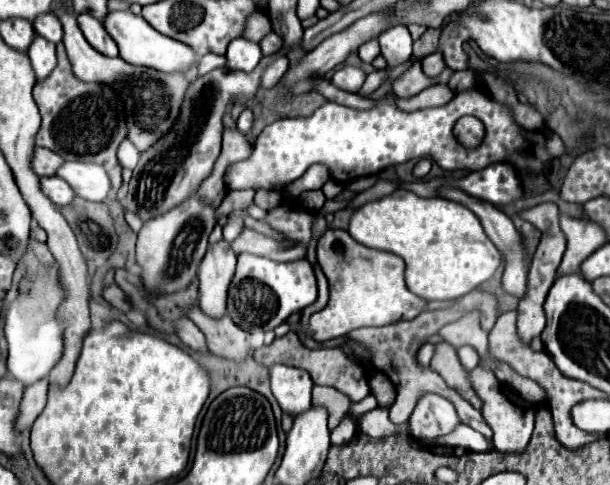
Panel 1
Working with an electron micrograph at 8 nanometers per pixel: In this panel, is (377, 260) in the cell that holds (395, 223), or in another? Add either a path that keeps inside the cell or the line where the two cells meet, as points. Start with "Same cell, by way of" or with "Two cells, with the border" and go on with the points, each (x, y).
Two cells, with the border (349, 230), (350, 235), (356, 241), (362, 243), (362, 245), (389, 251), (401, 257), (405, 263), (404, 275), (408, 289), (429, 304)

